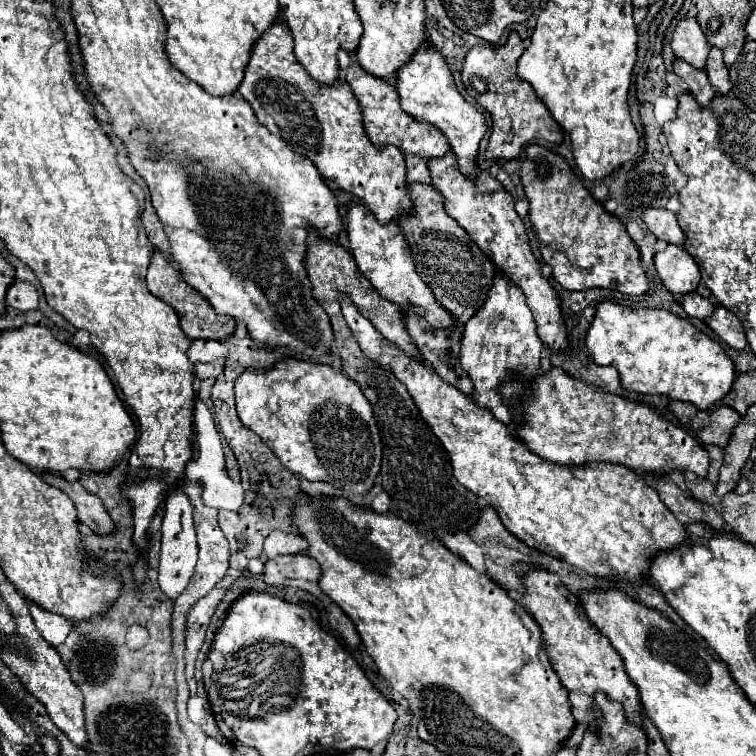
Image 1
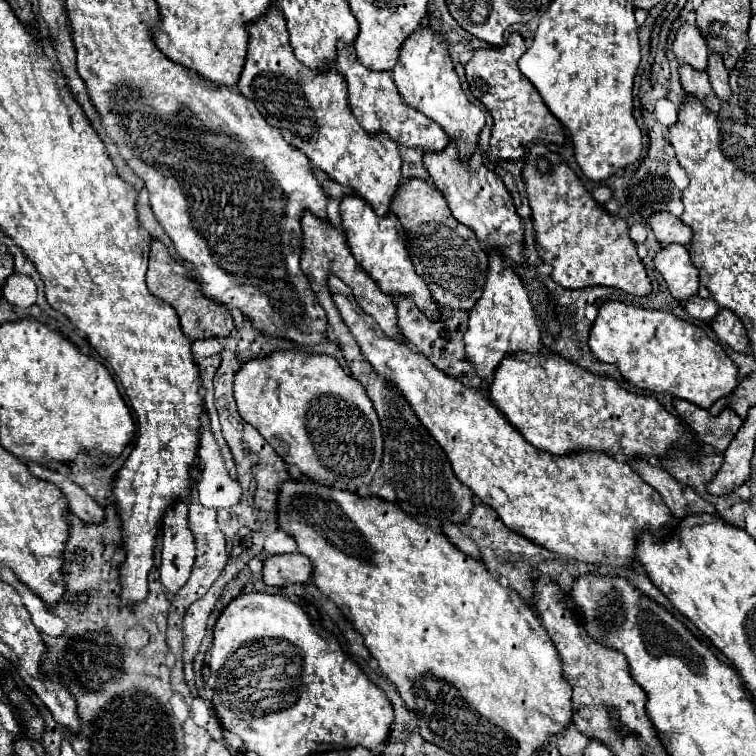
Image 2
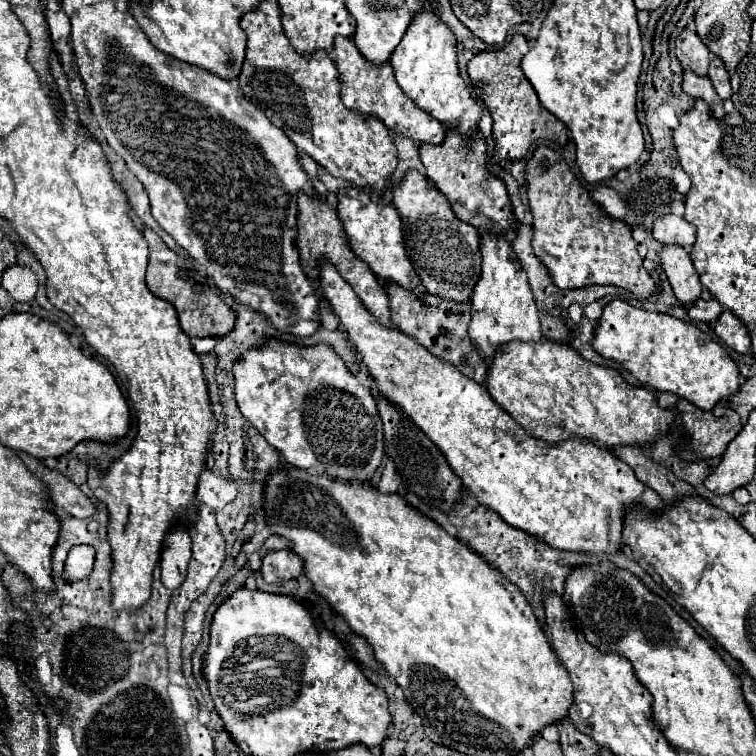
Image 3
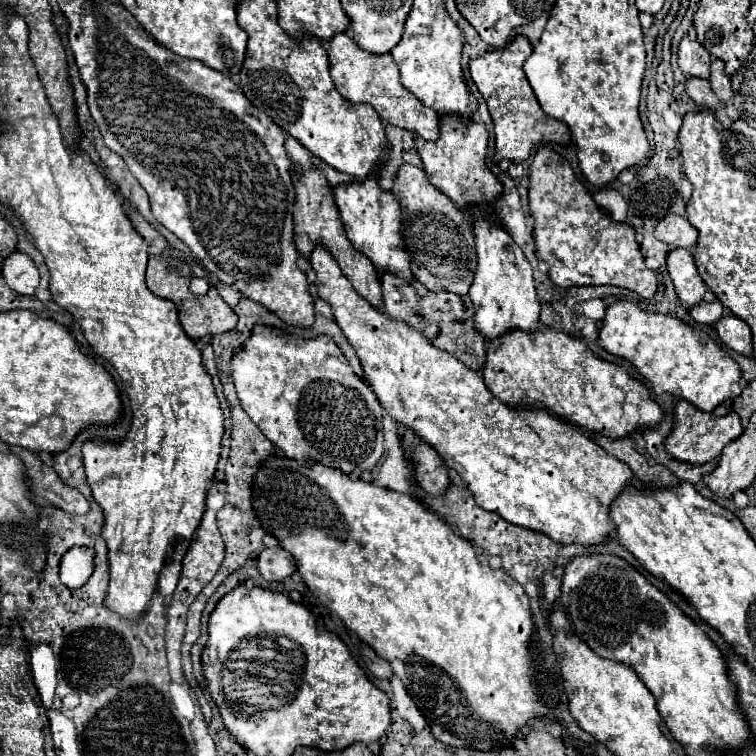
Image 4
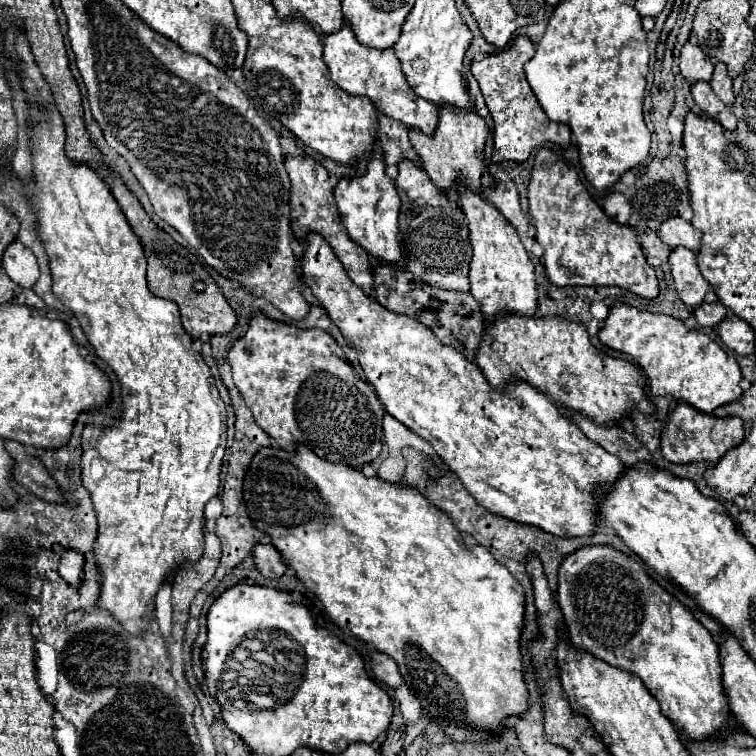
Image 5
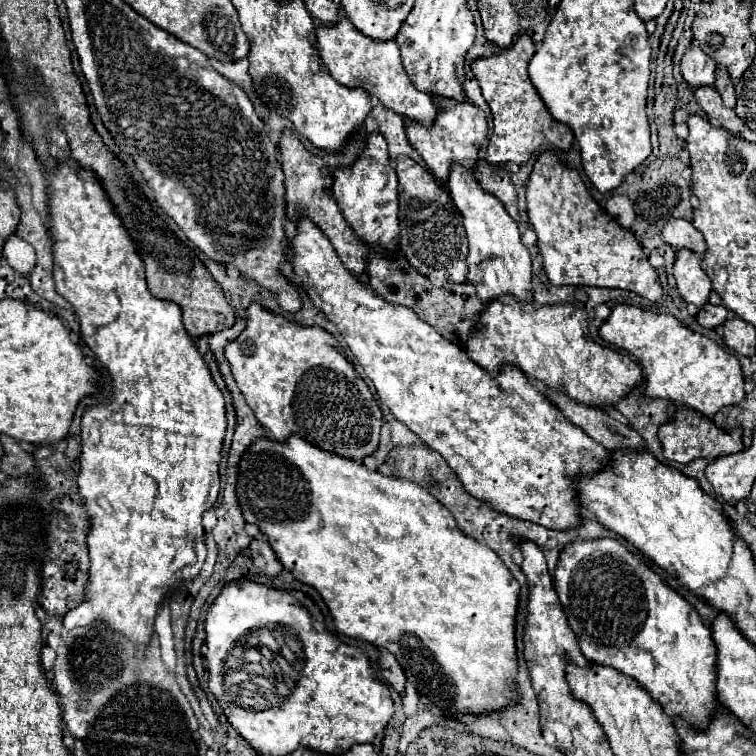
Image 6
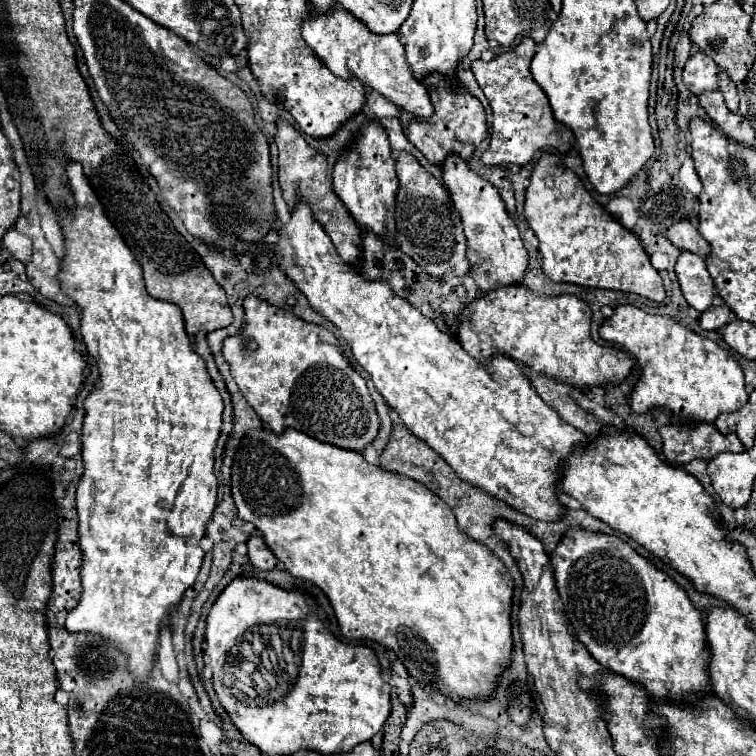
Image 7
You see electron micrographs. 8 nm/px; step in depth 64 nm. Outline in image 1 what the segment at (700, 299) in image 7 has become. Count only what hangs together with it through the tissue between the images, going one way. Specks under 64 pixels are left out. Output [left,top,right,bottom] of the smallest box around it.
[654,244,700,296]

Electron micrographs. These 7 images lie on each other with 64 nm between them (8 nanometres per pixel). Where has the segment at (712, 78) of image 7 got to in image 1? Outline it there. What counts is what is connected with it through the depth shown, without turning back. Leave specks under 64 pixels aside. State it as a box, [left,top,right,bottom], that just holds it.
[672,18,710,68]

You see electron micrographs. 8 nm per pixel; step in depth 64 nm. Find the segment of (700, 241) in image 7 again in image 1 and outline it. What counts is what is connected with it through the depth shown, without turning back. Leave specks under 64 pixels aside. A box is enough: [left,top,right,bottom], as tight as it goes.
[642,208,684,244]

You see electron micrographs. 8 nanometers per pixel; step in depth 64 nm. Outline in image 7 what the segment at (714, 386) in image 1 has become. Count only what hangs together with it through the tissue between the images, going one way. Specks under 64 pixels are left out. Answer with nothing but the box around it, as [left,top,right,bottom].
[600,306,748,422]

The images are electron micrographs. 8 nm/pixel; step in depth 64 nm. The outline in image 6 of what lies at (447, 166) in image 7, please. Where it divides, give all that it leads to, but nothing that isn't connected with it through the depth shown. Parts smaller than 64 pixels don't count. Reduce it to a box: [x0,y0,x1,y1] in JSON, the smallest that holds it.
[448,164,532,304]

